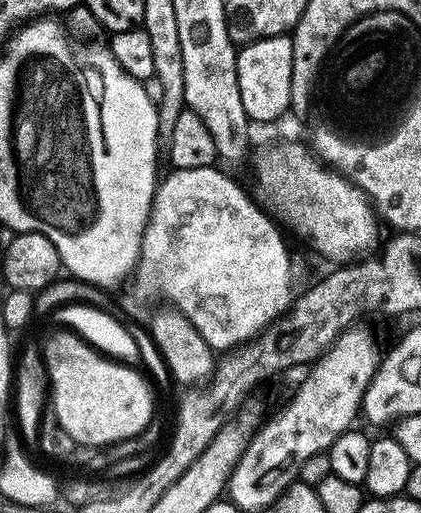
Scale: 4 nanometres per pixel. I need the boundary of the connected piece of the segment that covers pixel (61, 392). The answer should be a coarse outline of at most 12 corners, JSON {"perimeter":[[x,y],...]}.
{"perimeter":[[75,331],[48,337],[56,418],[78,446],[145,430],[154,396],[138,370]]}

